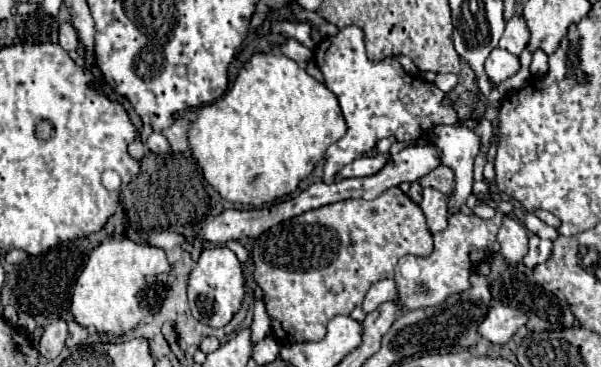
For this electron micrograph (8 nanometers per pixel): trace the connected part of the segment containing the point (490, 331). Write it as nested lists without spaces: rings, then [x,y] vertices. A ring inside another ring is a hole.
[[[491,306],[483,318],[483,322],[479,324],[479,336],[493,342],[493,344],[505,344],[519,326],[523,326],[527,322],[527,316],[517,310],[517,308],[509,308],[509,306]]]

